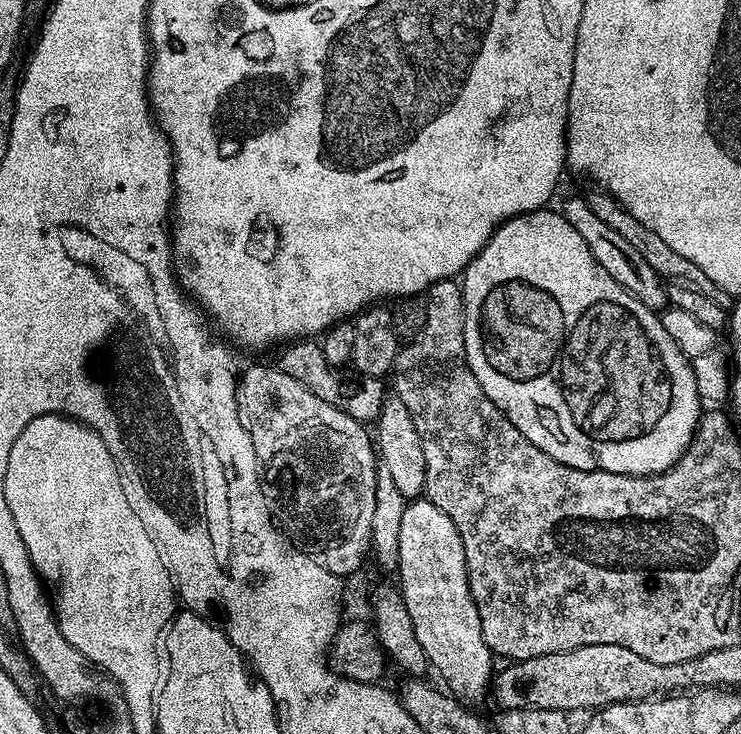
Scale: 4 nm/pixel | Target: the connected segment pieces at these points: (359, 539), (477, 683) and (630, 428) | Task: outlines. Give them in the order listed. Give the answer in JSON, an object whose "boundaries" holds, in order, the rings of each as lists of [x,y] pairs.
{"boundaries":[[[[256,364],[245,372],[243,369],[236,385],[236,401],[238,418],[252,435],[256,463],[262,469],[262,484],[270,497],[270,508],[279,531],[306,555],[330,570],[330,574],[347,578],[351,572],[358,571],[364,555],[368,556],[370,552],[374,522],[378,454],[369,429],[367,432],[364,429],[367,427],[350,418],[350,414],[334,410],[330,402],[322,402],[318,394],[310,394],[303,384],[276,366],[267,368],[264,364]]],[[[426,498],[404,505],[402,524],[398,526],[398,562],[398,587],[429,665],[448,683],[451,695],[472,706],[475,700],[489,695],[494,654],[482,638],[482,622],[468,585],[462,538],[454,522]]],[[[559,211],[523,212],[520,216],[512,216],[505,220],[486,246],[468,263],[462,273],[462,287],[464,289],[464,346],[466,363],[474,378],[482,386],[486,398],[502,410],[509,422],[527,440],[534,442],[538,450],[550,454],[558,462],[571,468],[586,470],[587,472],[613,472],[627,476],[653,476],[672,468],[678,462],[680,455],[688,449],[688,443],[696,433],[696,423],[702,415],[702,401],[698,394],[698,386],[694,386],[692,365],[684,351],[666,334],[663,319],[653,309],[642,306],[638,298],[634,298],[602,266],[598,266],[598,258],[590,254],[590,246],[566,222],[566,218]]]]}

